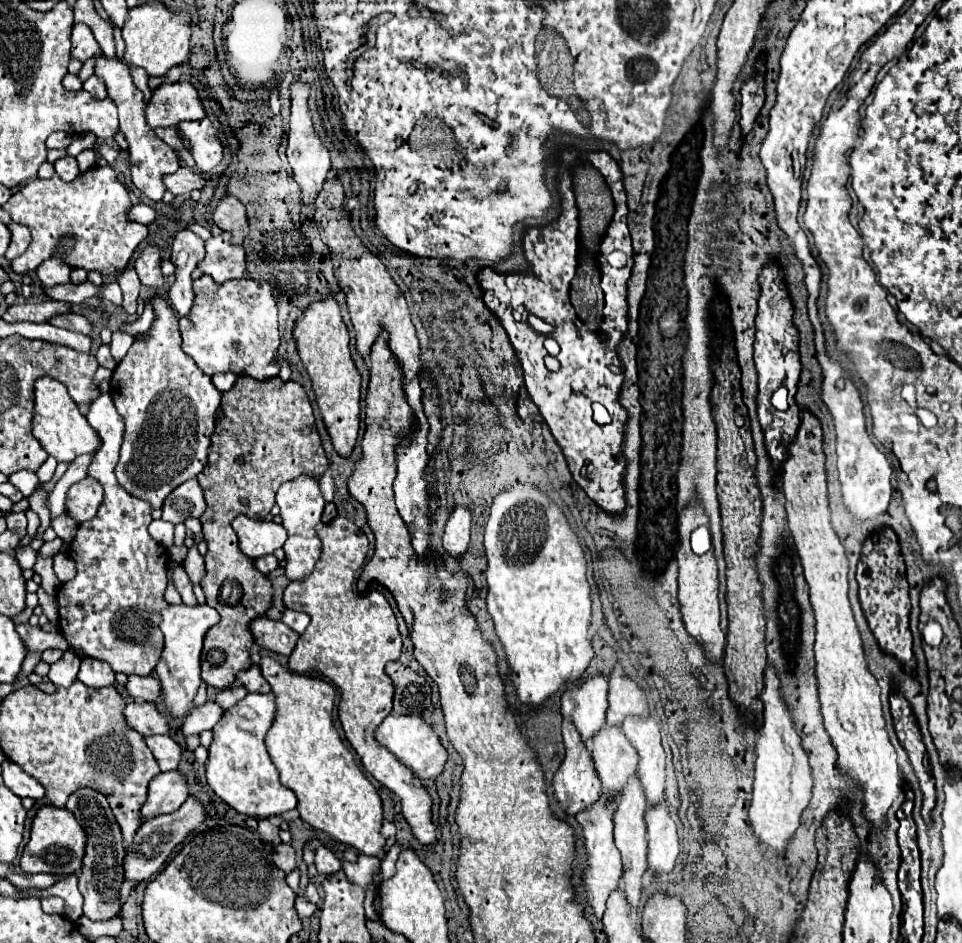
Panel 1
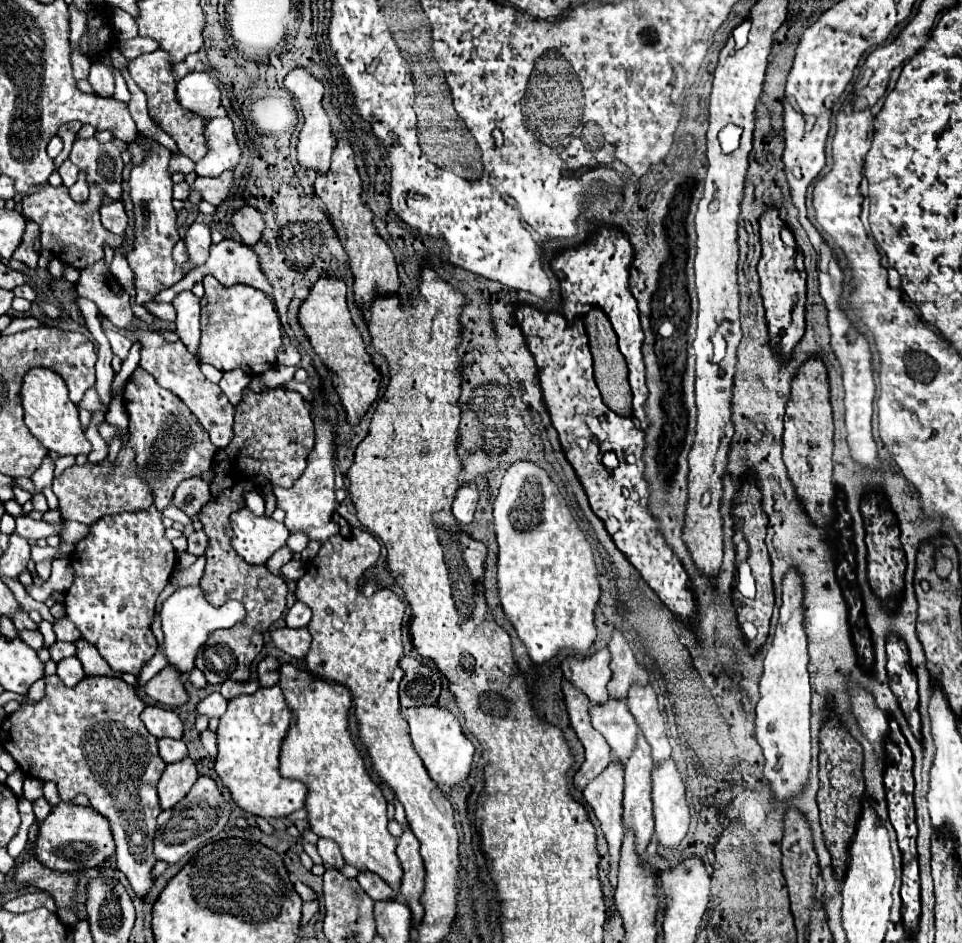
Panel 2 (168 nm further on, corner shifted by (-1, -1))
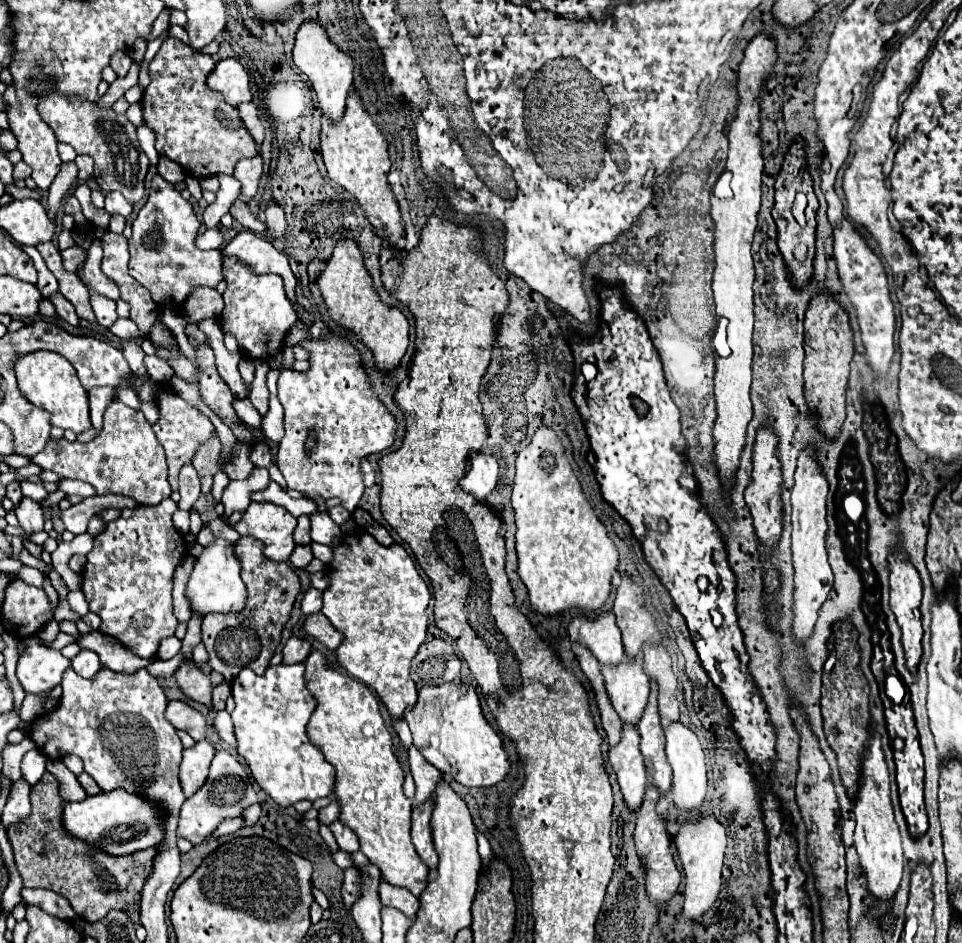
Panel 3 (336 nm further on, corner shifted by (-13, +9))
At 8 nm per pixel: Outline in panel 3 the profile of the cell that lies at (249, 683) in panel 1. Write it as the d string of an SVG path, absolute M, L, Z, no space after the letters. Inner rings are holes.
M291 637L285 647L283 647L283 665L293 665L293 663L303 663L305 657L309 655L311 645L305 639Z

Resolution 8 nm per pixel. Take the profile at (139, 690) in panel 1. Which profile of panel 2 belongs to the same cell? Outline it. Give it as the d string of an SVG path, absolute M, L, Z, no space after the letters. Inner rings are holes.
M169 665L161 669L151 681L147 681L145 693L153 697L157 703L163 703L169 707L181 707L189 701L189 695L183 685L183 675Z

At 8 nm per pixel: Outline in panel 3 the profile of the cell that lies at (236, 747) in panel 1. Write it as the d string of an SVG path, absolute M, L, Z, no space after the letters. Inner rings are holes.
M275 665L265 671L265 675L255 675L249 669L241 669L237 679L231 685L231 695L235 699L235 709L231 713L237 737L237 753L247 761L253 779L257 785L281 807L291 807L297 801L315 801L319 797L327 797L333 791L335 769L323 757L323 753L309 743L305 727L309 723L311 713L315 711L315 699L307 691L303 681L305 665Z

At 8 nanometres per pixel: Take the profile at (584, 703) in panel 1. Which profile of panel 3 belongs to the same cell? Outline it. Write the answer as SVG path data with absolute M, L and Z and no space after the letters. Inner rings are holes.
M603 613L597 619L575 617L569 625L571 643L585 645L599 665L619 665L625 661L621 631L613 613Z

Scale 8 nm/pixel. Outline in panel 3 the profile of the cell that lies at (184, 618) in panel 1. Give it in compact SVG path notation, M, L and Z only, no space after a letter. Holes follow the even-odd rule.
M215 539L203 549L197 557L197 563L191 571L185 597L191 603L191 613L197 613L201 619L209 613L237 613L247 605L247 589L239 577L241 565L233 553L233 545L225 539Z

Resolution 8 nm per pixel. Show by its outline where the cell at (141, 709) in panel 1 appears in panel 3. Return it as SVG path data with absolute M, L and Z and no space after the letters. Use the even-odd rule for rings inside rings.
M169 701L165 717L175 729L187 731L195 741L205 739L205 717L199 711L195 711L193 707L189 707L187 703Z

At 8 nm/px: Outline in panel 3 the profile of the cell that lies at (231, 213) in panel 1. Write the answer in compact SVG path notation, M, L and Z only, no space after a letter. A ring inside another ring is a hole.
M273 203L273 205L269 205L269 207L265 209L265 215L263 215L263 223L267 225L265 237L267 237L269 241L273 241L273 239L281 239L281 237L283 237L287 223L285 223L285 215L283 215L283 209L281 209L277 203Z

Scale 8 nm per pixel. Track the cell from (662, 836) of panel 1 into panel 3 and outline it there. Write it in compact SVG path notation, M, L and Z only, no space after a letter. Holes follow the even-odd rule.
M681 721L669 723L665 727L665 737L667 737L667 747L665 747L667 761L673 769L673 803L683 813L697 811L703 805L707 793L707 769L705 769L705 755L701 743L697 735L689 731Z

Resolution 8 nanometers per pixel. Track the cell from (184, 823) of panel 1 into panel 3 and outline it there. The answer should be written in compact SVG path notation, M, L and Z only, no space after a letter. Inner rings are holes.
M219 751L215 753L215 759L209 769L209 777L205 785L189 797L183 807L181 807L181 817L179 817L179 827L177 827L177 837L183 837L191 841L193 845L199 845L211 837L211 833L217 829L217 825L229 817L239 817L249 805L259 803L259 797L251 785L251 777L245 765L237 761L231 753Z

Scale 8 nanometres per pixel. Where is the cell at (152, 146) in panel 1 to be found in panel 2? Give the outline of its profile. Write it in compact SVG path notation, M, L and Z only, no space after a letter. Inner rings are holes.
M143 139L141 147L147 151L147 159L143 165L133 167L131 171L131 199L133 199L133 213L135 213L135 223L133 223L133 247L127 251L127 263L133 271L133 287L135 287L135 303L143 305L155 299L155 295L177 281L185 277L185 271L173 261L171 251L175 243L181 239L177 231L177 213L171 205L171 189L173 181L171 175L167 173L169 167L169 149L159 145L153 139Z

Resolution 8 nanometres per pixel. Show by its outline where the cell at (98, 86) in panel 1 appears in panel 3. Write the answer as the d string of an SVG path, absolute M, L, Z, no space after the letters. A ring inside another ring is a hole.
M117 51L111 57L111 69L117 73L117 77L125 77L129 71L129 65L131 65L131 57L125 51Z

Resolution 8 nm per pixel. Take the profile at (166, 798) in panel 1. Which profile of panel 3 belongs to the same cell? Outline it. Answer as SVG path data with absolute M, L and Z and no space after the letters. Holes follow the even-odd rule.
M199 741L191 749L183 751L179 779L181 779L185 797L191 797L207 781L207 773L209 773L213 755L215 755L215 749L207 741Z

